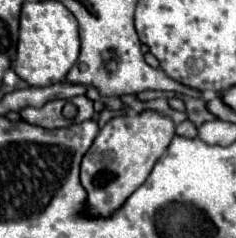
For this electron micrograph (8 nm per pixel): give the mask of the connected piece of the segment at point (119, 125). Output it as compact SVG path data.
M141 111L137 115L113 117L97 135L81 163L81 183L87 191L89 215L107 217L115 213L125 199L147 179L155 161L165 153L175 135L171 117L159 111Z

